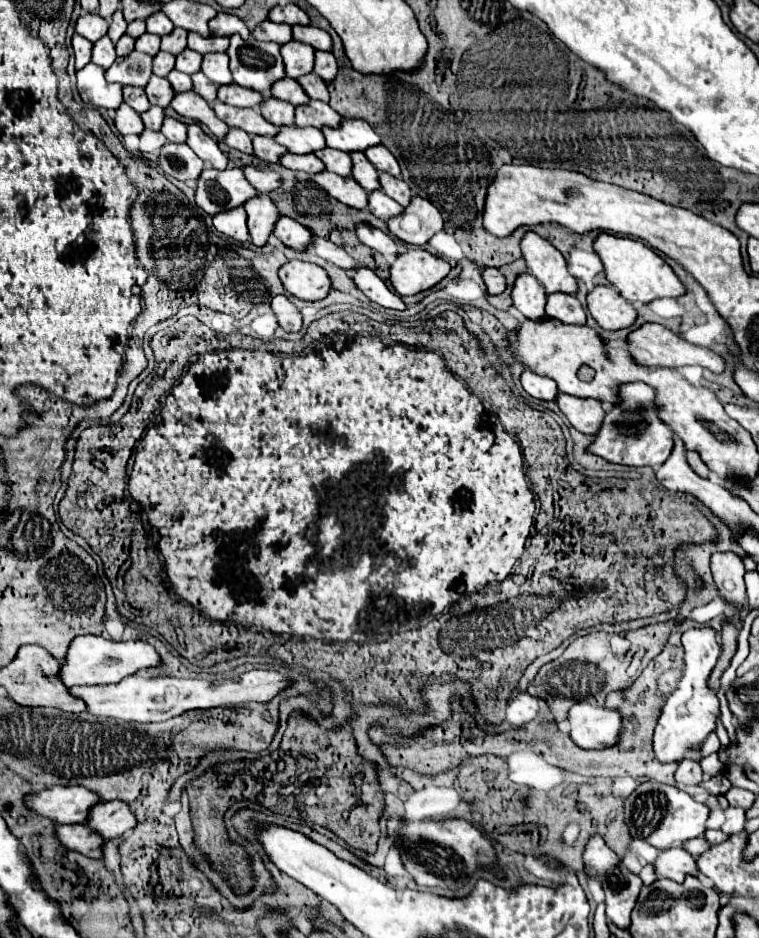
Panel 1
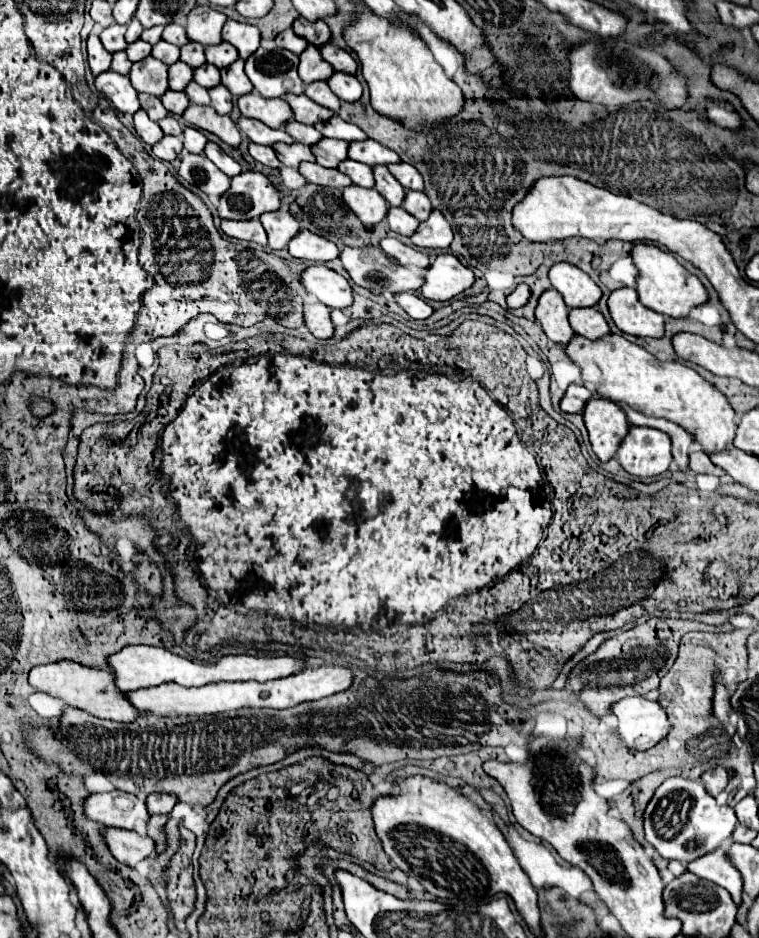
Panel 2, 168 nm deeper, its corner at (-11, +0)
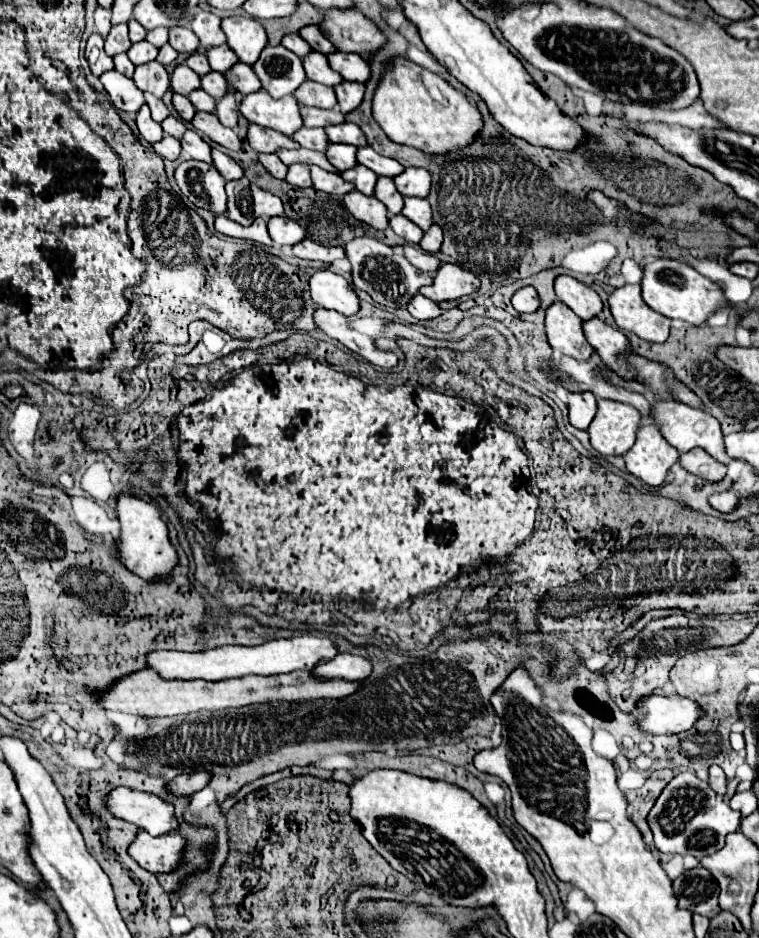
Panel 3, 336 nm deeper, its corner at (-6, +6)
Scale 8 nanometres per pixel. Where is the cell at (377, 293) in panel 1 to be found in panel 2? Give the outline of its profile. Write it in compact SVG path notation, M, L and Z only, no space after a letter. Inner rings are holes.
M405 292L405 294L395 294L395 300L397 304L415 320L425 320L433 314L433 308L419 296L411 294L411 292Z

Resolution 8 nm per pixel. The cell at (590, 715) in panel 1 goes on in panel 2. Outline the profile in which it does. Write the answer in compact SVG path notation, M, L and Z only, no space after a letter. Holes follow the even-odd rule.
M643 696L623 698L611 706L611 712L619 720L617 734L621 742L631 750L647 750L669 732L669 722L659 702Z

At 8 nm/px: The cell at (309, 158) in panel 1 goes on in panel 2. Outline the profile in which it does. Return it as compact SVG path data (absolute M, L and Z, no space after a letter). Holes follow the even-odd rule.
M301 162L299 166L299 172L313 184L319 184L319 186L333 186L333 188L345 188L351 184L351 180L341 174L337 168L329 170L325 166L319 166L317 162Z

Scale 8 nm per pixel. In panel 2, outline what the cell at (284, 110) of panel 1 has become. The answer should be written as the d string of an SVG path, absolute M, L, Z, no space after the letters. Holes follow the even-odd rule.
M293 118L293 122L287 122L285 124L285 132L289 136L293 136L293 140L303 142L307 146L311 146L311 144L315 144L315 142L319 142L323 138L321 132L315 130L315 126L305 126L303 122L297 122L295 118Z

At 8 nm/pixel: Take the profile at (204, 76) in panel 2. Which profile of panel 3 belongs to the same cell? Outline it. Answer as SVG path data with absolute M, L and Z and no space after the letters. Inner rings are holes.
M210 72L202 76L202 90L208 92L214 100L220 100L220 96L228 94L228 84L220 72Z

